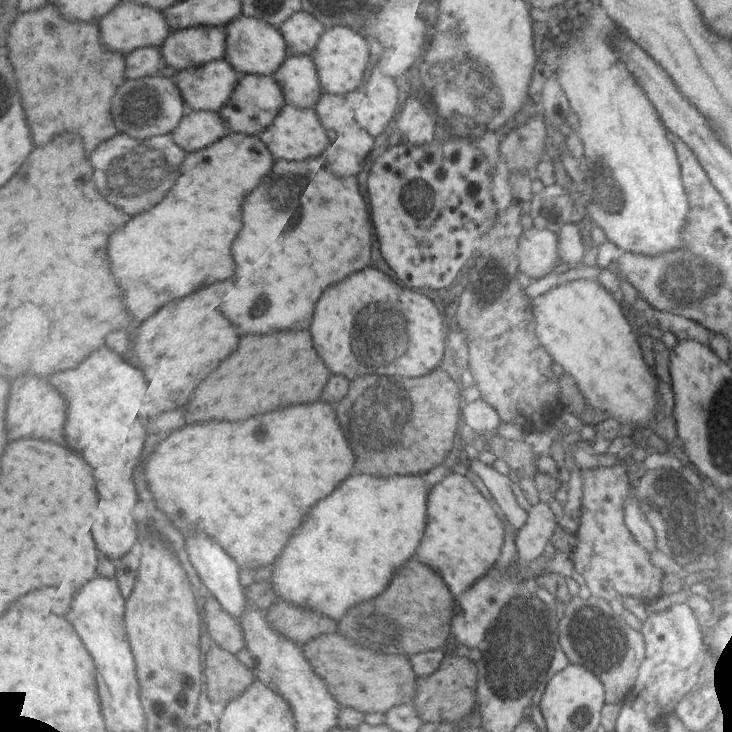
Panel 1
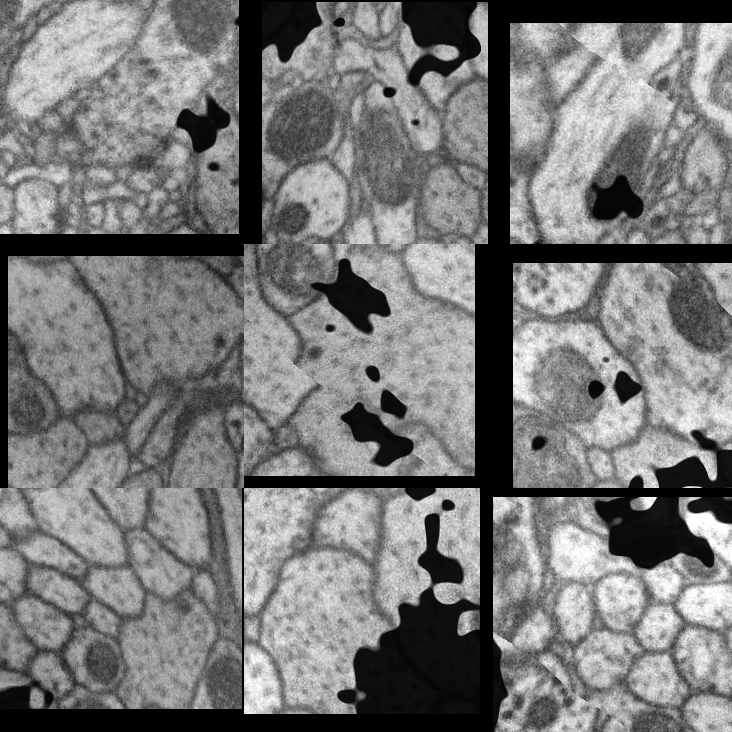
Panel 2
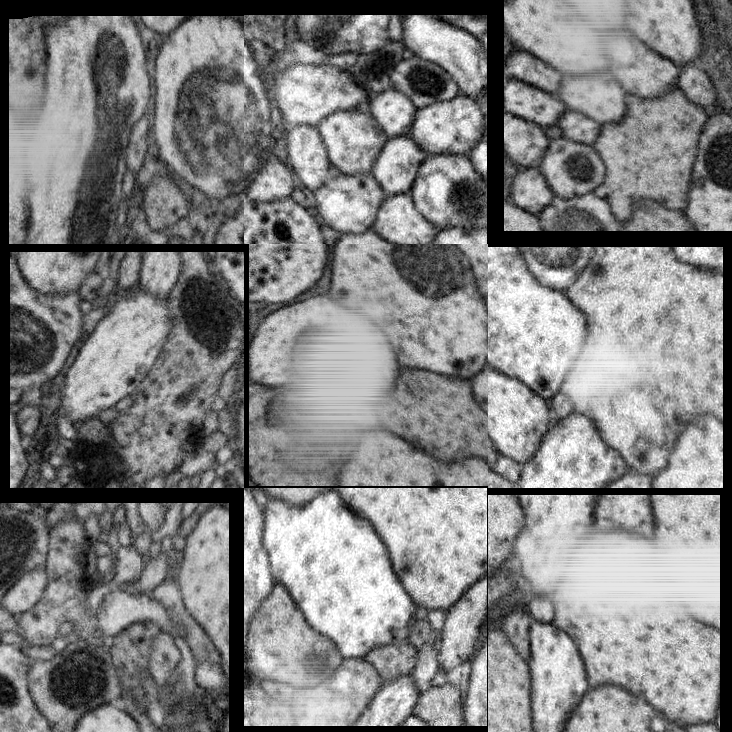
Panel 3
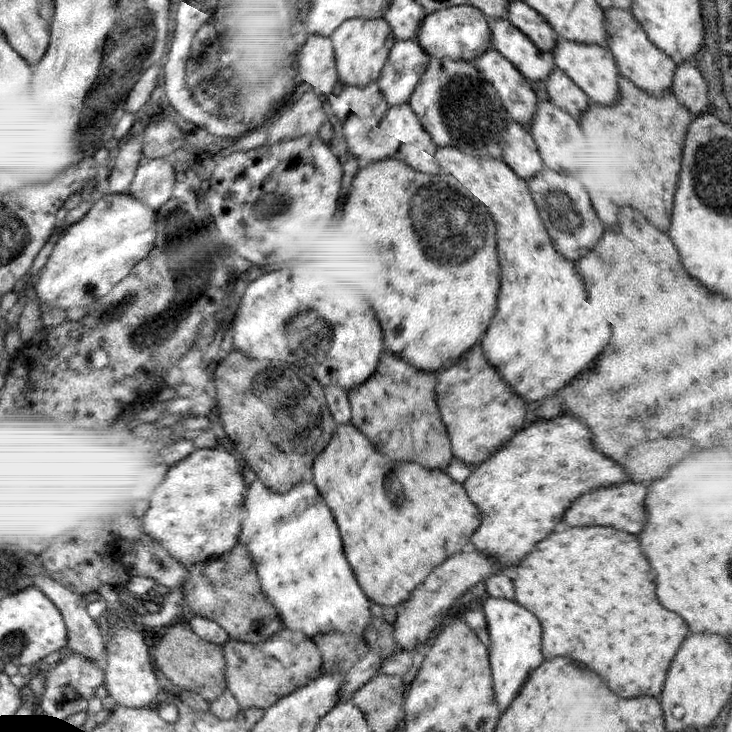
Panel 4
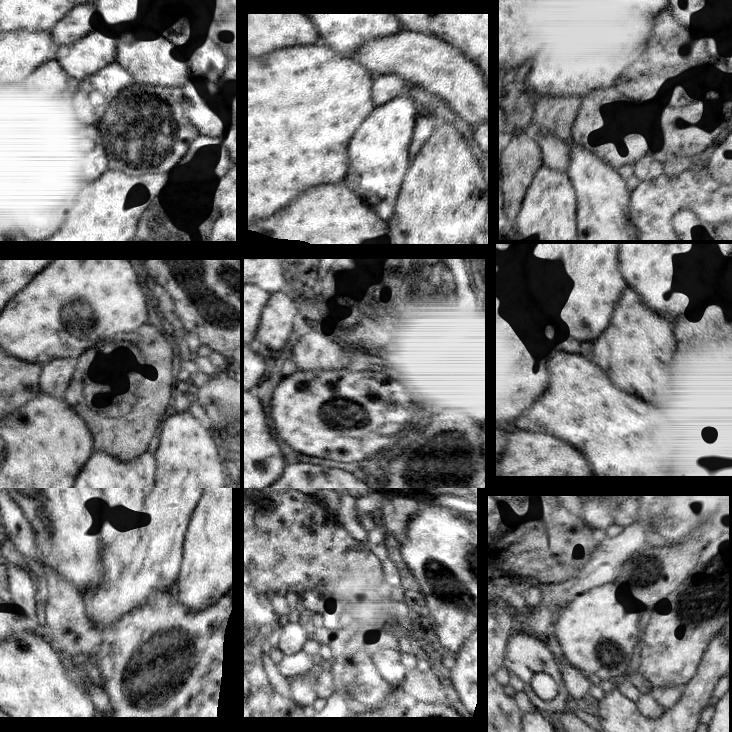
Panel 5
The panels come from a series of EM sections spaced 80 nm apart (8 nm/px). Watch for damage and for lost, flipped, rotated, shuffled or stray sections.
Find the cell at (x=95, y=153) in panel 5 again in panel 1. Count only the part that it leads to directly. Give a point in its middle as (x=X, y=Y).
(x=197, y=129)

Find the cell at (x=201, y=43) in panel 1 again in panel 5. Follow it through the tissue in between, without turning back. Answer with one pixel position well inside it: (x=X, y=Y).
(x=76, y=61)

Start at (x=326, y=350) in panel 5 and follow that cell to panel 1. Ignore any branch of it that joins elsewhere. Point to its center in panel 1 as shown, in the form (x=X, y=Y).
(x=414, y=126)

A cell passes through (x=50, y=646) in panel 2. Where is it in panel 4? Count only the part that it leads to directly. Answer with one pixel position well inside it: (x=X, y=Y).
(x=519, y=100)

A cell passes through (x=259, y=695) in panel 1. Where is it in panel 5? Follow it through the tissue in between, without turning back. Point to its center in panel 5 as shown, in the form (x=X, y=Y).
(x=546, y=208)

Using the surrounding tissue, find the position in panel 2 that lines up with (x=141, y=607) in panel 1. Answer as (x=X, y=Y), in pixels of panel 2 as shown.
(x=223, y=454)

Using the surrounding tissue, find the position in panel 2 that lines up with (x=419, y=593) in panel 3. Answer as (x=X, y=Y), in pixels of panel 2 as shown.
(x=135, y=382)

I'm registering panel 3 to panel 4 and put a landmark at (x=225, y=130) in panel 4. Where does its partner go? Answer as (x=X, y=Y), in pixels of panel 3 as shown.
(x=218, y=198)

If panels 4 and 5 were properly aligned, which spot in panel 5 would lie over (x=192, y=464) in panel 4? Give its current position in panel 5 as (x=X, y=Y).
(x=196, y=425)

